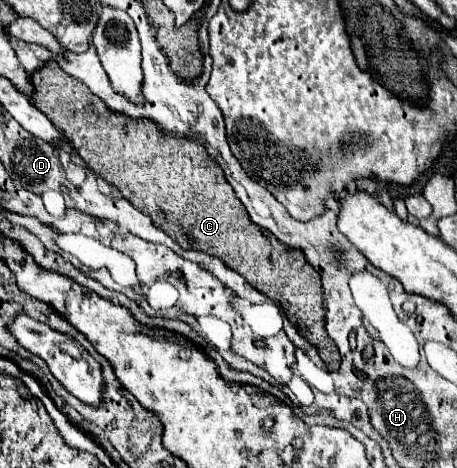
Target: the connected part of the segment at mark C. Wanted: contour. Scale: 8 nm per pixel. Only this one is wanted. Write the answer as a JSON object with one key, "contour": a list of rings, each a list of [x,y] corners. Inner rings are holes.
{"contour":[[[48,62],[42,70],[34,72],[32,80],[36,86],[36,94],[32,96],[34,106],[38,106],[38,110],[42,110],[50,118],[50,122],[66,136],[66,140],[74,146],[78,156],[94,174],[102,176],[106,182],[118,188],[140,212],[152,218],[154,226],[162,228],[184,250],[198,250],[220,258],[228,268],[242,274],[258,292],[262,292],[268,298],[278,298],[278,302],[282,302],[284,306],[284,314],[288,316],[288,320],[306,340],[310,340],[318,348],[318,354],[324,360],[326,368],[330,372],[340,368],[338,348],[328,338],[324,328],[320,274],[304,260],[302,250],[288,248],[274,234],[250,222],[246,208],[236,198],[232,186],[224,180],[220,166],[208,156],[206,148],[198,140],[174,136],[162,138],[154,122],[136,122],[122,114],[110,112],[104,104],[94,104],[94,94],[86,86],[82,86],[82,82],[64,74],[56,62]]]}

